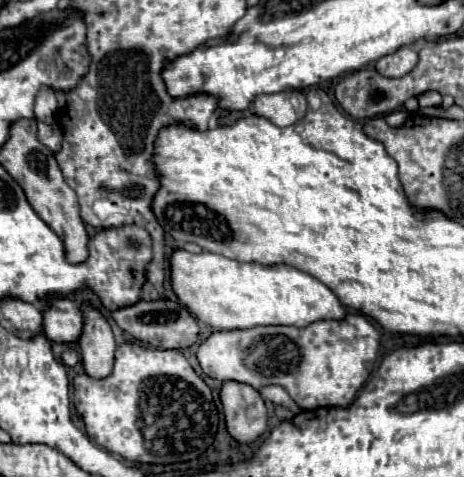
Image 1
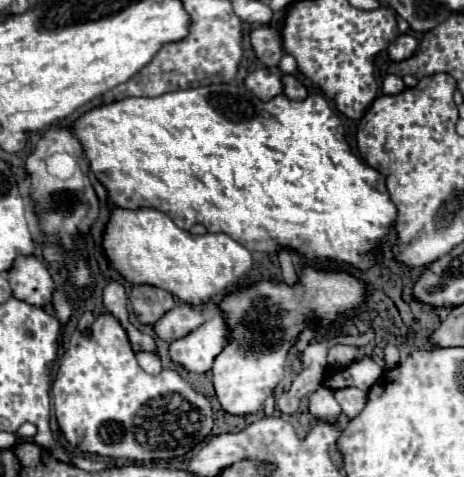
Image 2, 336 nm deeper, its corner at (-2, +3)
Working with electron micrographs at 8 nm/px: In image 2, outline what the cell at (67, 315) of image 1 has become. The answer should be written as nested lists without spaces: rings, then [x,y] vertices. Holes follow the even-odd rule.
[[[26,255],[26,259],[18,259],[14,267],[6,273],[6,279],[12,287],[16,299],[26,301],[36,307],[44,307],[52,301],[54,281],[46,265],[34,255]]]

